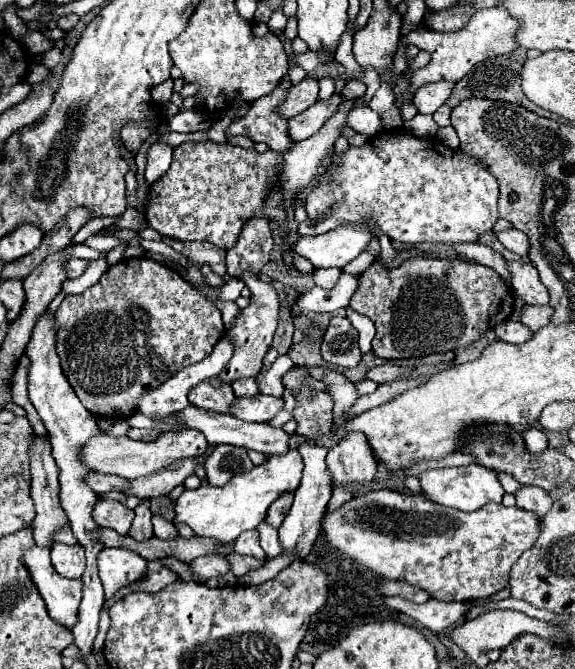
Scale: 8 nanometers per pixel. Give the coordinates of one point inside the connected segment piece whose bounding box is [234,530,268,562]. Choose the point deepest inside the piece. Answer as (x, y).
(247, 544)

